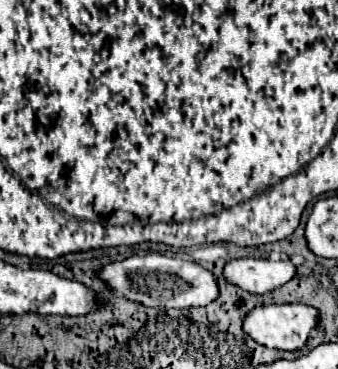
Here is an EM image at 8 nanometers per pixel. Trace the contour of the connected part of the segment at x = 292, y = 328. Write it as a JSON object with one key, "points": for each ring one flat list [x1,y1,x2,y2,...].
{"points":[[289,303,289,305,263,305,251,311,247,319,243,321,243,331,251,335,257,343,273,349,283,349,283,351,299,351,307,345,311,339,311,331,319,325,319,309,303,303]]}

